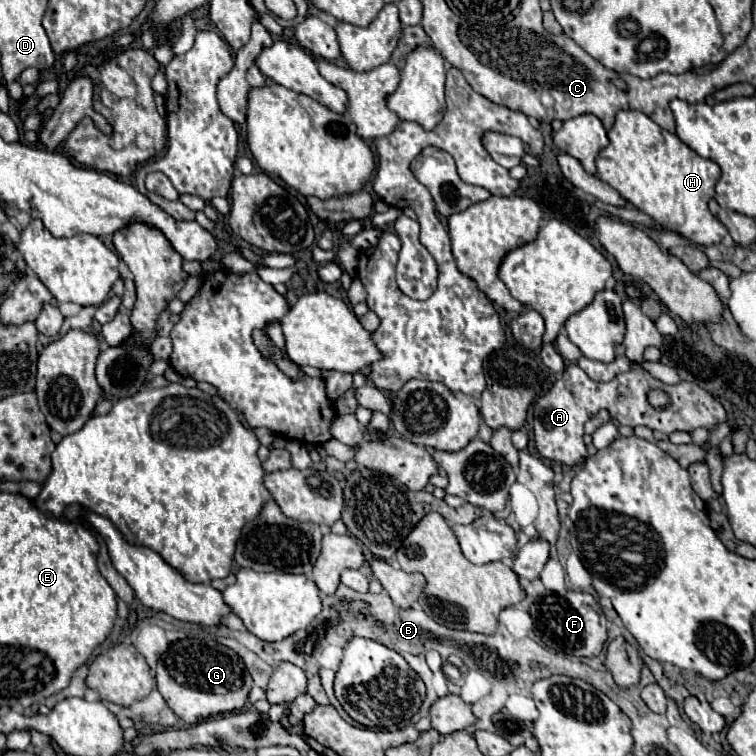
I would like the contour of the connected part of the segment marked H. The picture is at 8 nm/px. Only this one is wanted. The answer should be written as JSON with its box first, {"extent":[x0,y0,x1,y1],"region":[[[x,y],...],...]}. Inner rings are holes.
{"extent":[597,110,727,246],"region":[[[637,110],[619,112],[607,136],[609,146],[597,158],[597,174],[603,182],[619,190],[627,202],[649,214],[663,228],[681,232],[681,236],[695,244],[713,246],[727,236],[727,228],[707,208],[721,176],[721,170],[713,160],[701,158],[681,142],[677,134],[663,130]]]}

